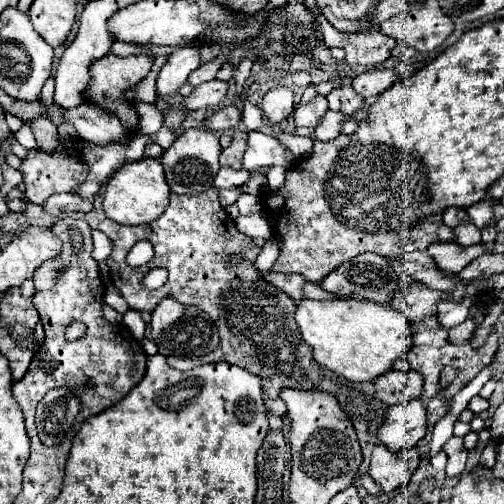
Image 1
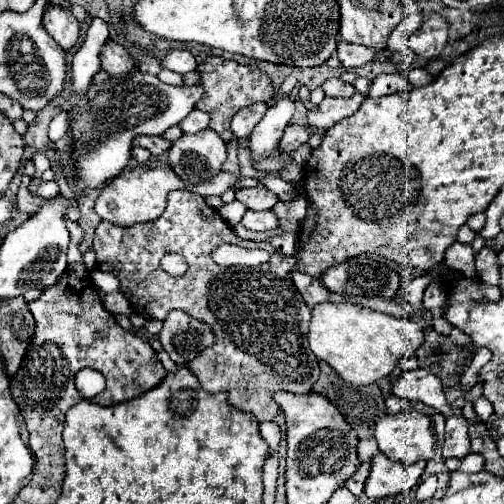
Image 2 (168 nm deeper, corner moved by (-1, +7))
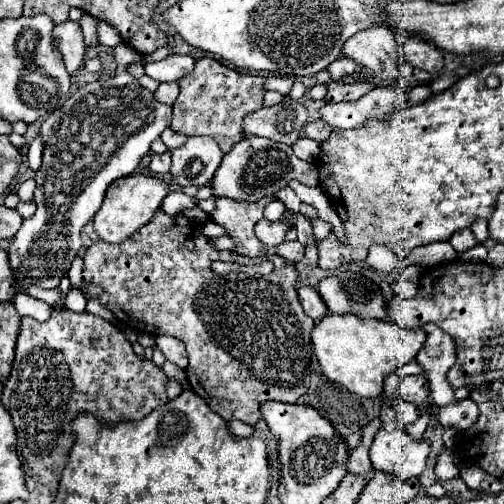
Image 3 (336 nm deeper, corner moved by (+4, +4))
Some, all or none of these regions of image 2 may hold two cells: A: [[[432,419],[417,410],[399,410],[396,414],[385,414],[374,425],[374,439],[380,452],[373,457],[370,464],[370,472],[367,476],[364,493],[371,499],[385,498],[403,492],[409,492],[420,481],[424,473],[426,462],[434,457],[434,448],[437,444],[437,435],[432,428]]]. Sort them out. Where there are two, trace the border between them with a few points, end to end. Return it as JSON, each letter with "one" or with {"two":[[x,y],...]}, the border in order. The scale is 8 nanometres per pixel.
{"A":{"two":[[380,452],[403,464],[410,464],[419,459],[426,461]]}}

